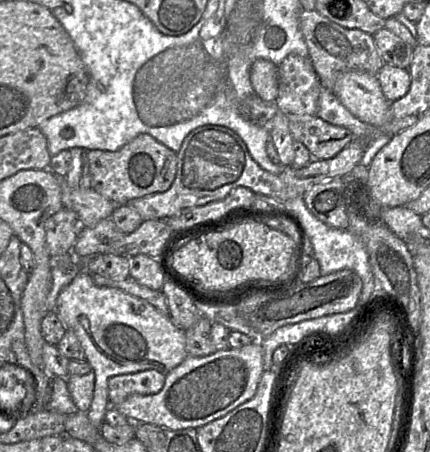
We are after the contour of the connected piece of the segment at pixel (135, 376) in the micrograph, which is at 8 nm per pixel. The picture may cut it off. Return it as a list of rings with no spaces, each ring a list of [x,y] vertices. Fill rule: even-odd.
[[[155,369],[113,376],[108,381],[110,403],[120,404],[131,395],[158,393],[163,388],[165,378],[166,374]]]

